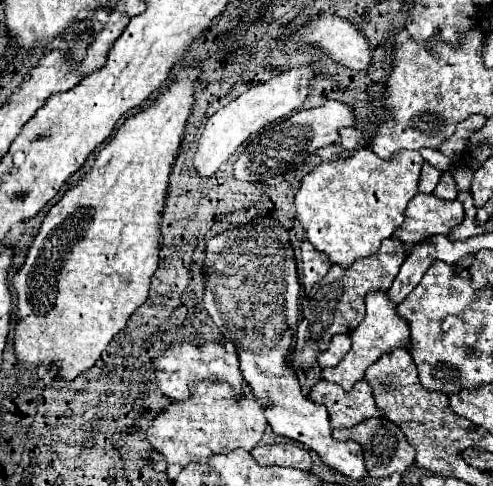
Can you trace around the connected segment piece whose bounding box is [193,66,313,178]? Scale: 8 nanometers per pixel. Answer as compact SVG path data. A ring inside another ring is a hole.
M305 66L299 70L281 72L279 76L271 78L265 84L259 84L255 88L249 88L245 94L241 94L237 100L229 102L221 110L217 110L205 124L205 130L197 142L193 168L199 178L211 178L223 162L229 160L229 156L235 154L235 150L249 140L251 134L259 132L263 126L269 126L277 120L283 120L291 110L297 110L303 106L307 98L309 84L313 80L313 66Z

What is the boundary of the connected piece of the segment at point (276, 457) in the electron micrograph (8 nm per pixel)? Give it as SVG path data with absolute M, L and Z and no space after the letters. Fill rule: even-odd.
M291 442L255 448L251 456L259 466L287 466L287 468L299 468L299 470L311 468L309 452Z

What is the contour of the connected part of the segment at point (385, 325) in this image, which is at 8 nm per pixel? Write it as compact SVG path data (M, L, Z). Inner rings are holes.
M373 292L367 300L367 314L365 314L365 320L351 332L351 338L353 338L353 346L351 350L347 352L347 356L335 366L335 368L323 368L321 370L321 380L327 380L327 382L333 382L333 384L339 384L343 386L343 390L351 390L355 382L359 382L365 374L365 370L379 360L381 354L393 350L393 348L399 348L399 346L409 346L409 326L403 318L399 318L395 314L395 304L389 302L387 294L385 292Z

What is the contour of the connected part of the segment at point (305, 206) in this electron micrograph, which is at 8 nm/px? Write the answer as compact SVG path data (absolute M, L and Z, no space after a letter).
M359 148L345 160L319 164L303 176L295 196L297 218L307 240L327 254L331 264L343 268L361 256L375 254L381 242L401 226L407 202L417 194L421 164L423 158L417 150L399 150L393 158L383 160L369 148Z

